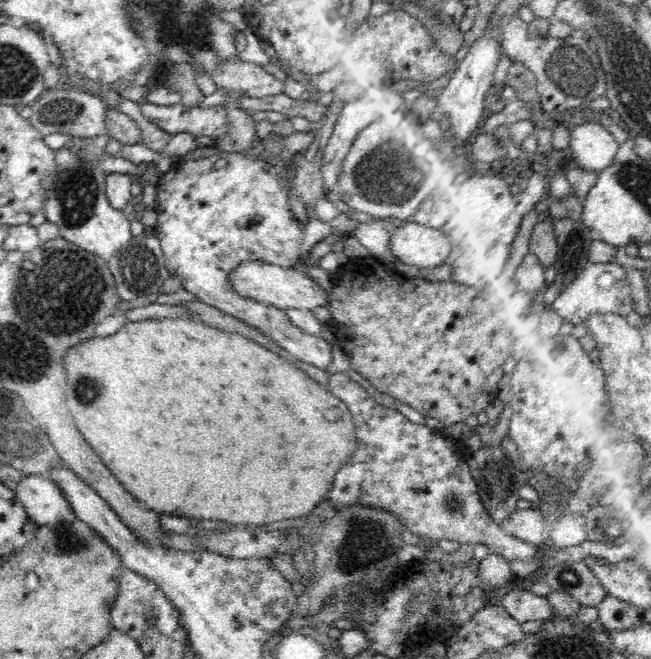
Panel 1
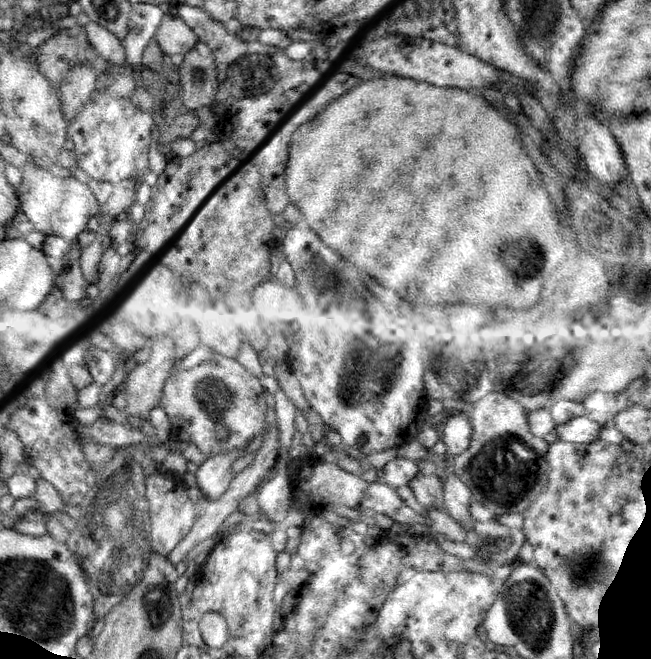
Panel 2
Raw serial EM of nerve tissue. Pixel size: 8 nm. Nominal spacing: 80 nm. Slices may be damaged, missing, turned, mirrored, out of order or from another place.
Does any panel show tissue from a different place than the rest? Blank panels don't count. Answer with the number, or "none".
none

